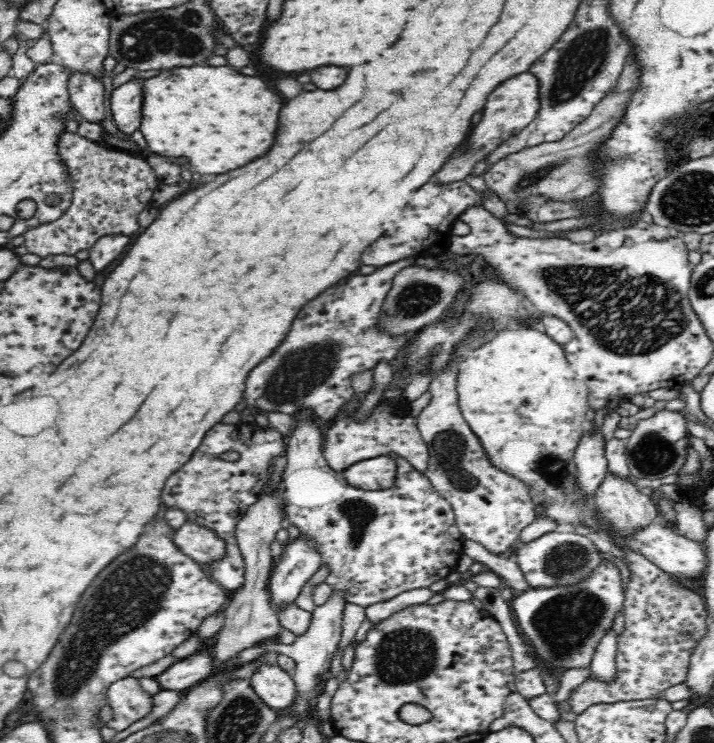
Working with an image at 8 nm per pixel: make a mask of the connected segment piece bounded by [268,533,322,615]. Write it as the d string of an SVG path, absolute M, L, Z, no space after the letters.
M300 533L283 546L280 562L272 569L268 586L270 606L277 615L300 596L304 584L322 565L318 541L310 535Z

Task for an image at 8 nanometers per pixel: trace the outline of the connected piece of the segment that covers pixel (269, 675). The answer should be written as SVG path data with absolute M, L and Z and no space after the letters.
M270 664L270 666L258 668L258 670L254 672L254 676L252 676L250 682L258 699L262 701L263 704L266 704L266 706L281 714L290 708L297 696L292 674L282 670L278 664Z

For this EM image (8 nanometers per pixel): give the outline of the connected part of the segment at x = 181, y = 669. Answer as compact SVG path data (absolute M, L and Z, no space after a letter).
M211 646L202 647L191 657L176 660L169 668L156 676L161 689L186 690L214 674L215 662Z

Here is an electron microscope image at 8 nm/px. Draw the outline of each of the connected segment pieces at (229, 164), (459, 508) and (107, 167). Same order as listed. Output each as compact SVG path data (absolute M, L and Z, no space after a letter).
M190 66L160 71L141 82L142 106L140 132L149 149L162 156L186 156L202 174L222 174L232 168L244 166L256 156L262 156L274 142L278 124L280 98L264 80L238 74L226 66Z
M448 366L440 376L432 379L431 401L416 420L429 452L424 474L438 494L451 504L464 538L480 543L495 555L510 555L520 532L536 518L529 488L490 464L478 437L462 416L456 390L457 372L458 366Z
M66 130L58 135L57 153L70 176L69 183L72 187L70 206L59 220L31 228L24 234L23 245L27 248L27 252L36 253L41 258L48 254L71 255L78 250L89 250L102 236L132 234L138 230L140 226L137 217L142 210L152 206L152 195L161 182L145 158L134 157L130 152L108 148L102 142L96 142Z

